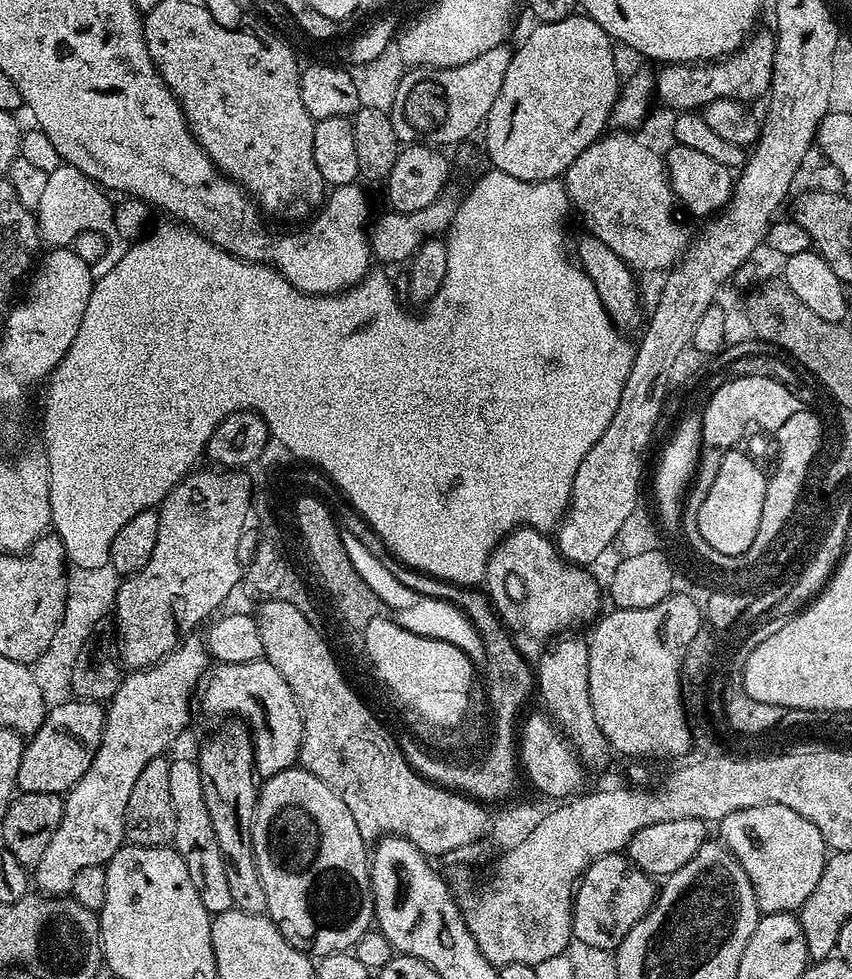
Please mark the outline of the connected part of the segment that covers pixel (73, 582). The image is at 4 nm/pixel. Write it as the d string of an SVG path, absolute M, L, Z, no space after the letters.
M111 565L94 569L73 567L68 572L66 610L63 611L62 622L59 623L50 646L31 665L34 680L45 699L62 700L71 693L70 679L74 663L93 639L91 636L96 626L113 609L121 583L122 578Z

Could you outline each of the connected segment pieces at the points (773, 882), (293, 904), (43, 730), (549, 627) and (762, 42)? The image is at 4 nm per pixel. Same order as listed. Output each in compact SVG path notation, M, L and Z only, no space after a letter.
M763 804L750 806L750 810L734 810L734 814L726 814L726 818L719 820L718 828L719 839L736 855L742 870L746 870L746 878L750 878L754 886L761 913L795 913L806 902L806 898L814 894L814 886L818 886L818 878L822 878L826 859L826 845L814 822L802 818L802 814L790 810L790 806Z
M293 766L282 770L278 774L267 777L261 783L260 797L254 810L254 822L252 823L252 845L254 846L254 862L258 866L258 878L262 878L262 887L266 890L266 906L268 919L274 921L281 934L296 948L302 952L307 952L313 957L319 958L326 954L335 952L347 952L355 949L358 938L366 934L373 927L374 913L376 907L372 901L372 869L370 867L370 848L358 834L358 826L354 826L354 814L338 798L338 794L322 778L310 774L305 768Z
M68 698L49 707L40 729L25 743L22 766L18 766L16 787L20 792L67 793L69 788L90 770L94 754L102 742L104 729L103 703Z
M526 527L515 528L507 533L488 559L484 580L496 611L504 614L512 604L512 596L508 593L508 579L517 576L524 587L524 597L520 600L520 624L534 639L547 641L549 638L559 637L565 630L575 629L572 627L583 620L591 621L601 615L602 584L588 573L591 571L587 567L569 564L558 554L555 543L544 536L547 535L541 529Z
M771 31L748 37L737 52L711 62L695 64L670 64L661 67L654 76L654 96L668 108L675 110L703 110L715 100L753 102L767 97L772 82L772 59L776 49L776 37Z

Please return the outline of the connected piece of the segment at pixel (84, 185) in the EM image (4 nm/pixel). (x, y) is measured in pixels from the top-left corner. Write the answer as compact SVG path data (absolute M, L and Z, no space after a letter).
M30 128L30 131L27 129L21 135L20 156L35 167L48 172L46 190L34 210L36 224L40 228L40 238L45 245L52 248L70 246L74 238L82 234L82 230L101 232L109 238L116 236L113 197L89 176L82 174L82 170L63 163L44 131Z

